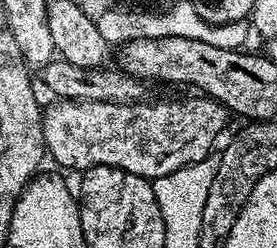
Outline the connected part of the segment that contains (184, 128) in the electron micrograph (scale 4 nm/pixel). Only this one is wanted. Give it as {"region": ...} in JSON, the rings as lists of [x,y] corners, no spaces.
{"region":[[[199,97],[200,99],[156,99],[153,103],[149,101],[113,101],[110,99],[62,99],[53,102],[53,107],[43,112],[42,122],[44,124],[44,146],[47,154],[52,155],[64,167],[77,167],[80,173],[88,170],[89,167],[106,165],[107,167],[120,167],[124,171],[129,171],[135,175],[141,175],[149,181],[156,180],[164,175],[172,174],[181,167],[188,167],[193,163],[200,162],[204,158],[213,154],[212,146],[216,143],[216,138],[224,131],[224,126],[230,120],[230,112],[227,107],[217,99]]]}

